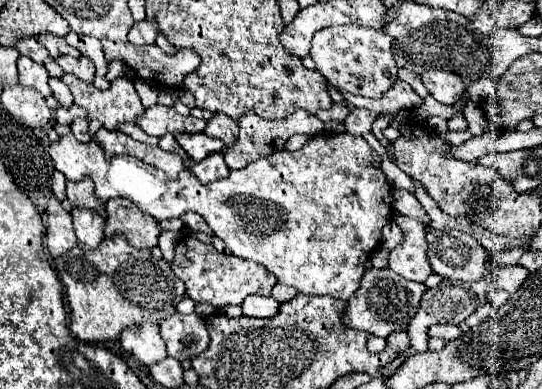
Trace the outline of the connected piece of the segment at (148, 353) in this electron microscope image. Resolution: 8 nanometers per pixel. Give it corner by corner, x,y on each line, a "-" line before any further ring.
141,324
121,334
121,346
145,366
161,362
167,356
165,342
159,336
157,324

